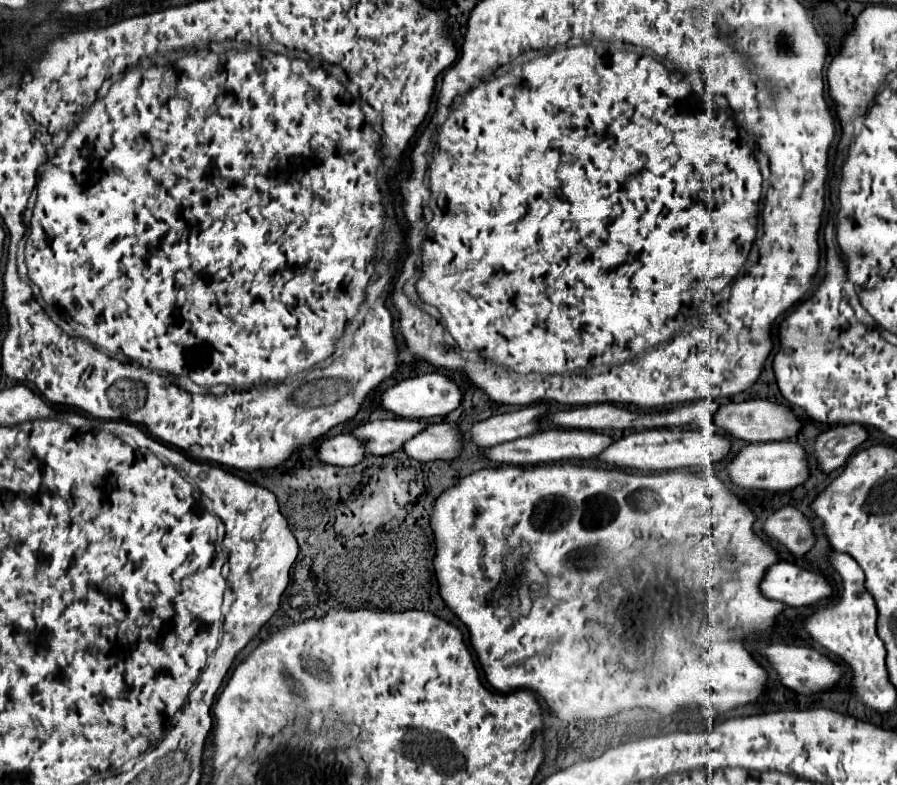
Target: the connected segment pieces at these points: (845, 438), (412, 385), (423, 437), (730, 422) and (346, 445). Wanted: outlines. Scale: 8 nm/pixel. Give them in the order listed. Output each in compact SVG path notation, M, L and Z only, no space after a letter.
M838 425L822 431L814 441L814 457L824 473L840 469L850 453L862 445L868 431L860 425Z
M426 373L426 375L404 379L392 387L384 389L382 397L380 397L380 407L384 411L390 411L404 419L430 419L430 417L448 415L450 411L454 411L460 405L460 401L462 401L462 391L458 389L458 385L452 379L448 379L440 373Z
M428 425L402 445L402 451L420 463L434 459L452 459L460 451L460 433L454 425Z
M764 399L720 405L720 409L714 413L714 425L720 431L728 433L728 437L744 439L748 443L782 441L782 439L788 439L788 437L796 435L796 431L800 429L800 423L796 421L796 417L792 415L792 411L788 407L778 405L778 403L770 403L770 401L764 401Z
M352 435L322 437L316 445L316 457L326 465L354 465L364 457L364 449Z

